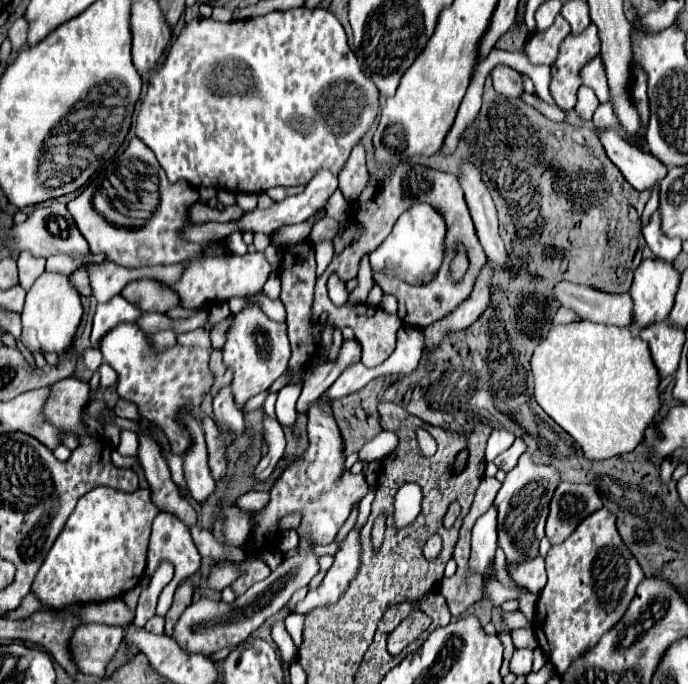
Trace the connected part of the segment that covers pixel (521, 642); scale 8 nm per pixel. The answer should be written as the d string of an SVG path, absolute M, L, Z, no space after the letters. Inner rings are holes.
M533 629L511 631L511 637L513 637L515 649L535 649L537 647L537 639L533 635Z

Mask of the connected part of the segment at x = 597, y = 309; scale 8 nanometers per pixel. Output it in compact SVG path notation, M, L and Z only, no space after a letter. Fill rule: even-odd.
M561 281L555 287L555 297L563 307L573 309L581 319L615 327L633 325L633 299L629 293L609 295L585 285Z

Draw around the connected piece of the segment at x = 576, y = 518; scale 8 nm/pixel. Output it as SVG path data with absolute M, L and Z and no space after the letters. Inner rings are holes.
M561 483L551 499L551 511L547 519L547 537L553 545L563 543L577 525L589 517L593 511L601 509L601 497L593 485Z

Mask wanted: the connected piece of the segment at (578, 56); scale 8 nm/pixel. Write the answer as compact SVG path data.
M591 23L583 33L573 35L569 33L561 47L555 63L551 65L551 97L555 99L557 107L569 111L577 103L577 89L581 87L581 67L589 63L589 59L597 57L599 53L599 37L597 27Z

